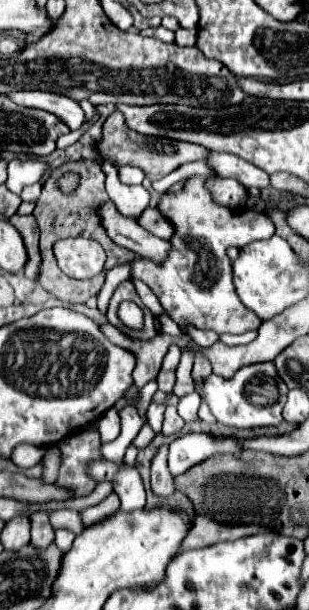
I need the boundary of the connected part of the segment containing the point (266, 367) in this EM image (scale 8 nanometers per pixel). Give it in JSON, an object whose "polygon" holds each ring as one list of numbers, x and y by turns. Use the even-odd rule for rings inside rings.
{"polygon":[[259,362,239,368,231,378,209,376,203,388,197,388,201,398,209,404,211,414,217,422,233,428,259,428,259,426,279,426,283,422,281,410,287,402,289,388,279,378,273,362]]}

